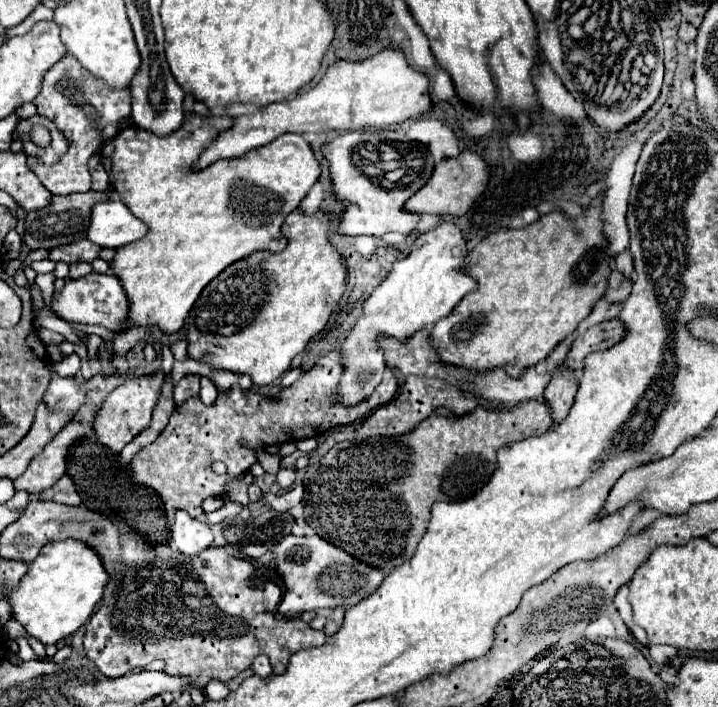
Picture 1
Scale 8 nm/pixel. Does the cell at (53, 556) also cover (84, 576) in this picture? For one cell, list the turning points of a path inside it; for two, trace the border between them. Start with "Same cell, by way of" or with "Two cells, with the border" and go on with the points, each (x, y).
Same cell, by way of (69, 566)

